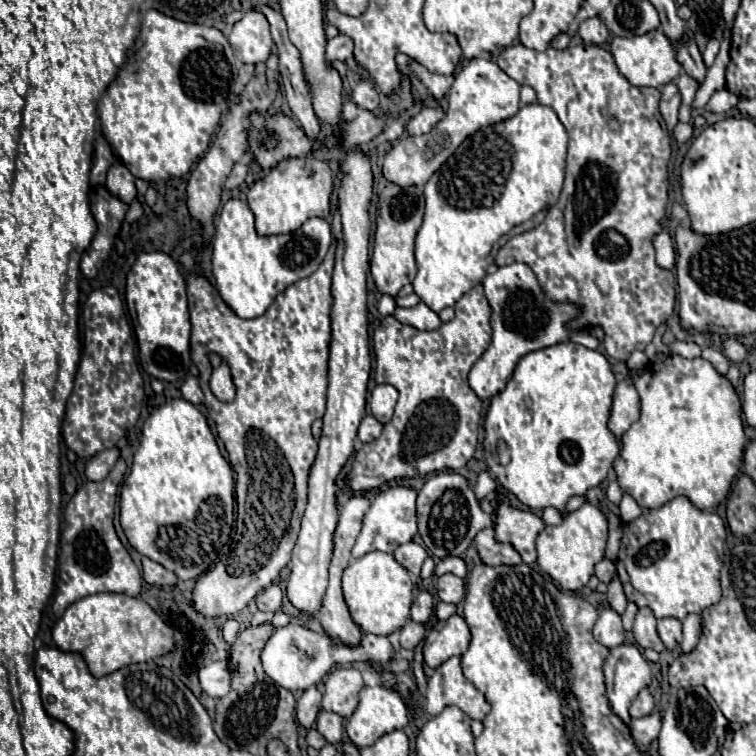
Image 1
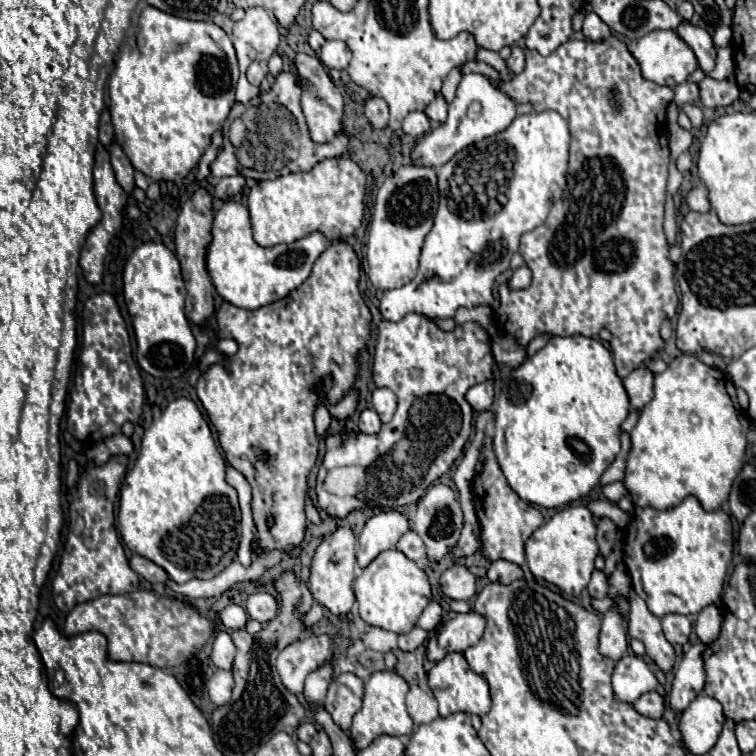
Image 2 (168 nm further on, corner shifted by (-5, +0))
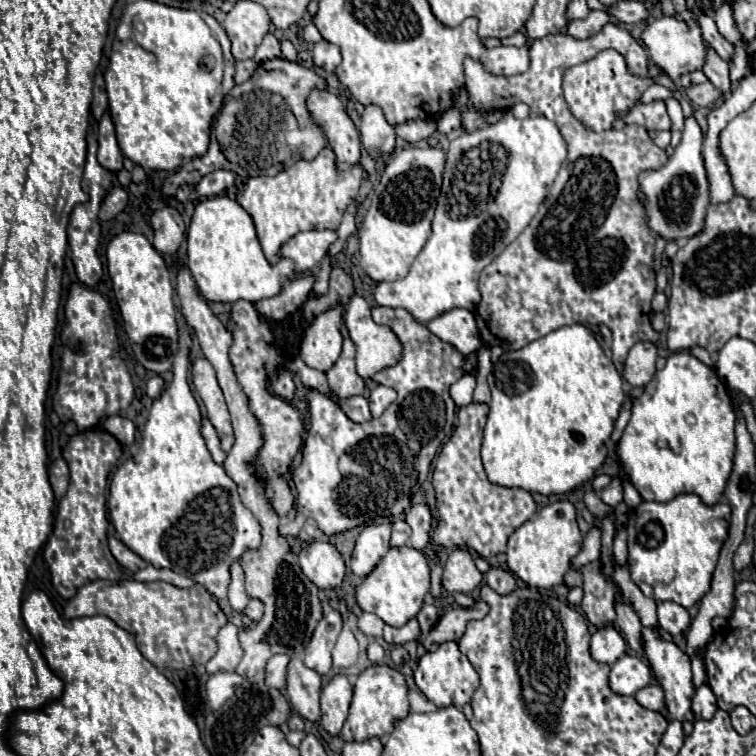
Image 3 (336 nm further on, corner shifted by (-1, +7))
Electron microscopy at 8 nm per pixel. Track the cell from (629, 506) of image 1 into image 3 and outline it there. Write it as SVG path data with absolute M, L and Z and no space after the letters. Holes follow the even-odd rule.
M614 477L612 483L610 483L608 487L604 487L598 495L600 495L600 499L602 499L606 505L616 507L616 505L622 501L622 481L620 481L620 477Z

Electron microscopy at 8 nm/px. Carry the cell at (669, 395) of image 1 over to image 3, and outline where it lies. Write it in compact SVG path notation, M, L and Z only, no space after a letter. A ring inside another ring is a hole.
M674 353L668 357L666 367L654 373L644 393L632 403L632 417L618 443L622 467L644 501L670 501L680 493L694 493L704 503L714 505L720 501L732 471L734 421L732 397L716 371L688 353Z

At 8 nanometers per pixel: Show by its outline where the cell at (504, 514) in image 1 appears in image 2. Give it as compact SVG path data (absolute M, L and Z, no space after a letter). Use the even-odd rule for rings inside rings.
M486 436L484 440L484 472L478 474L474 478L474 488L478 490L478 498L480 498L480 512L478 512L478 520L482 524L482 540L484 540L484 556L488 560L508 560L508 562L516 562L522 568L526 568L526 558L524 558L524 542L532 536L534 530L538 530L542 526L542 514L526 504L506 482L496 456L492 452L492 438Z

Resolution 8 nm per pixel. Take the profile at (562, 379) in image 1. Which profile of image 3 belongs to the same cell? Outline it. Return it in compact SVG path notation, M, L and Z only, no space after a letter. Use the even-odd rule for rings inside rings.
M562 325L522 349L504 353L488 377L492 409L484 427L482 463L488 479L504 487L558 495L590 481L610 449L614 421L624 403L624 381L612 363L612 353L584 325Z

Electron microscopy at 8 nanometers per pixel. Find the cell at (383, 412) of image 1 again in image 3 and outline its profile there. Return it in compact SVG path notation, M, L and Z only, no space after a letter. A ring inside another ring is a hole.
M376 385L370 393L370 411L372 417L380 417L384 413L384 409L396 399L396 391L384 385Z

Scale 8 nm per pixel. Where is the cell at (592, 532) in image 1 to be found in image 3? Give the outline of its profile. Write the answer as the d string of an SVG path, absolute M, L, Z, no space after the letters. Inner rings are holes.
M554 501L508 537L508 571L530 587L550 589L562 583L564 573L570 569L570 559L580 551L580 547L582 533L576 523L576 507L570 501Z

